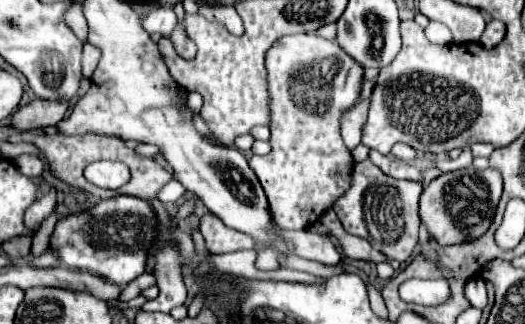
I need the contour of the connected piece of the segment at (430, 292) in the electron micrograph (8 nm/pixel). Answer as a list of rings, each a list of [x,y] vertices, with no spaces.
[[[410,279],[400,287],[400,295],[407,302],[436,306],[450,299],[450,287],[448,281],[444,279],[434,279],[434,281],[418,281],[418,279]]]

